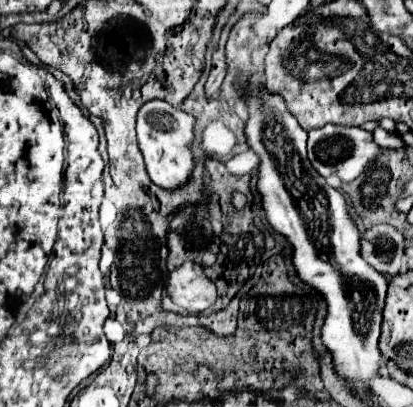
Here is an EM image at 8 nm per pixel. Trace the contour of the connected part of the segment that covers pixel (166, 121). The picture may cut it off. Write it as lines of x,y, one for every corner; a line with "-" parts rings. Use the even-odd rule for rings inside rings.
147,101
137,115
137,139
139,139
139,149
145,157
145,167
147,175
151,177
151,183
161,187
163,191
175,191
187,185
189,175
195,167
195,159
191,153
191,143
195,139
195,117
175,109
167,101

